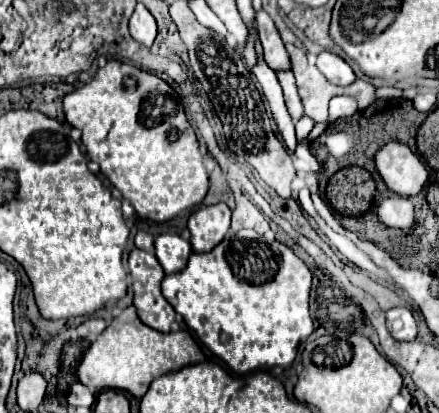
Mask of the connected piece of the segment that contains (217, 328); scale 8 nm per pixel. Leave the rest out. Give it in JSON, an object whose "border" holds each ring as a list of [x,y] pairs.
{"border":[[[227,234],[211,252],[193,252],[187,268],[167,274],[161,282],[165,300],[183,316],[197,338],[237,376],[271,370],[273,366],[289,368],[299,344],[313,332],[313,320],[309,316],[311,272],[305,262],[285,244],[277,248],[277,242],[273,256],[255,256],[255,242],[249,242],[249,238],[241,242]]]}

